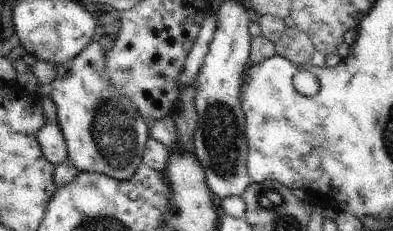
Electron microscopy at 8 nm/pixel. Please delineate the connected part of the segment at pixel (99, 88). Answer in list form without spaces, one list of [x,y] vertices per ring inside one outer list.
[[[96,37],[74,60],[57,66],[56,78],[44,93],[51,96],[57,110],[57,125],[67,144],[67,162],[79,173],[105,174],[113,179],[130,180],[143,162],[143,150],[150,126],[137,112],[132,101],[118,93],[105,72],[105,52]]]

